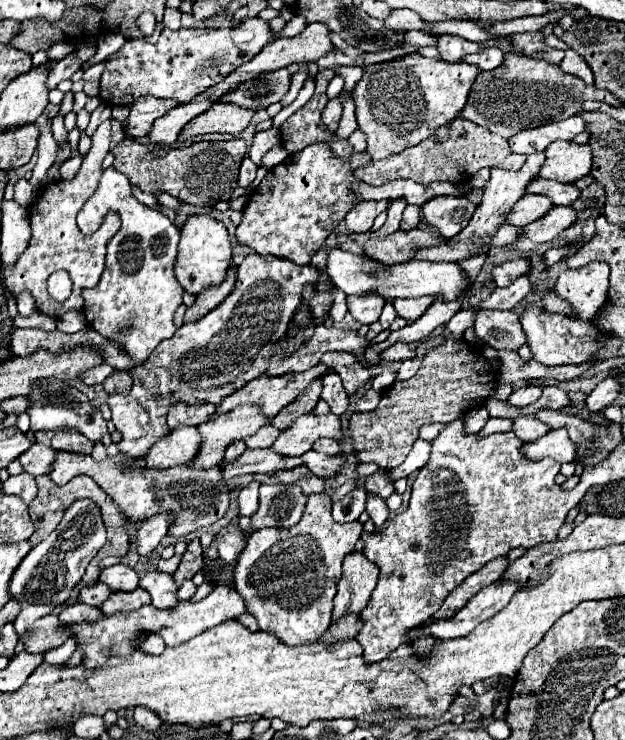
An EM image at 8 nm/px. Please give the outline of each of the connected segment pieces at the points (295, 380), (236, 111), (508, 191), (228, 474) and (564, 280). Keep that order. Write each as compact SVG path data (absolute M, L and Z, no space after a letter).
M317 364L315 368L309 368L307 372L299 372L299 374L289 372L275 378L263 374L251 380L251 384L245 384L243 388L235 390L231 396L225 396L217 408L217 416L231 412L241 404L253 404L259 406L267 418L273 418L283 406L295 400L295 396L299 396L299 392L303 392L303 388L307 388L311 380L327 372L329 368L325 364Z
M217 102L213 104L209 110L201 112L199 116L195 116L191 122L187 122L183 126L183 130L179 132L177 140L189 140L193 136L199 134L209 134L209 132L221 132L221 134L239 134L251 120L253 112L239 108L235 104L223 104Z
M533 152L533 154L527 156L525 166L521 170L517 170L517 172L503 170L503 168L491 168L491 178L483 186L483 200L477 206L477 210L475 210L471 222L467 224L467 228L463 228L459 232L459 236L473 236L473 234L485 236L487 232L491 232L491 228L497 228L499 224L503 224L503 216L501 214L505 214L507 208L511 208L511 204L515 204L519 200L519 196L525 194L523 188L529 184L529 180L533 180L539 174L543 162L545 162L545 152Z
M247 448L243 456L237 456L233 462L221 464L221 480L227 482L233 476L243 474L257 474L257 472L277 472L277 470L289 470L293 466L301 466L303 460L299 458L285 458L275 452L269 452L269 448Z
M591 262L583 268L561 272L553 292L571 306L573 318L593 320L607 300L607 276L607 264Z

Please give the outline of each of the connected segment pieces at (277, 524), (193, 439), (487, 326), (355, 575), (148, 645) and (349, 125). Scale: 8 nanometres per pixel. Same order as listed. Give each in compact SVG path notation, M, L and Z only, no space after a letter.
M263 484L259 488L259 510L251 516L251 530L291 528L303 514L307 496L297 486Z
M181 424L179 428L169 430L161 436L149 452L143 456L147 468L171 468L171 466L185 466L191 456L199 450L199 432L193 426Z
M477 310L473 316L473 330L479 340L495 350L517 350L527 342L519 318L511 310Z
M351 552L343 562L343 578L337 584L331 622L347 614L361 614L369 604L369 596L377 584L379 568L371 564L361 552Z
M147 634L145 640L139 642L139 648L149 652L149 654L161 654L165 650L165 644L161 640L161 636L155 636L155 634Z
M349 96L347 102L343 104L343 116L341 116L339 128L337 128L337 132L335 132L335 138L337 138L337 140L345 140L345 138L349 138L355 130L357 130L357 122L355 122L355 104L353 104L353 98Z

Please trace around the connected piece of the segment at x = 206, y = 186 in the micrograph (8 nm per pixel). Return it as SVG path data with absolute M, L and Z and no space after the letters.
M125 138L115 150L113 166L123 172L133 186L139 186L143 192L167 192L181 202L197 204L197 206L215 206L219 200L229 200L233 190L237 188L237 176L241 160L247 152L245 140L229 140L229 142L197 142L187 148L169 150L167 156L157 158L147 152L147 146Z

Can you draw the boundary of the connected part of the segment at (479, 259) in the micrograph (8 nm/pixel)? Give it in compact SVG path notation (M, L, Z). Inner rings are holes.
M479 254L479 256L469 256L467 260L461 260L459 264L463 264L463 268L467 268L467 272L471 272L471 276L477 278L483 262L485 262L485 254Z

